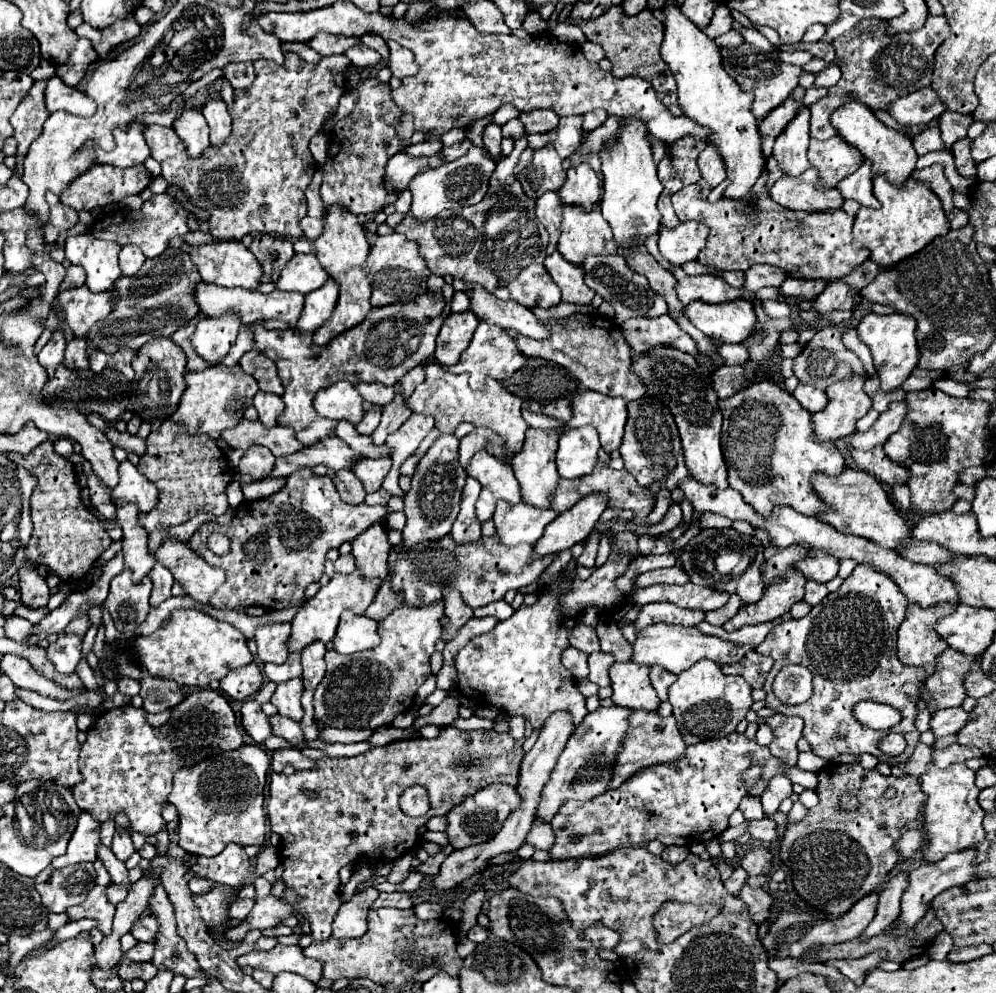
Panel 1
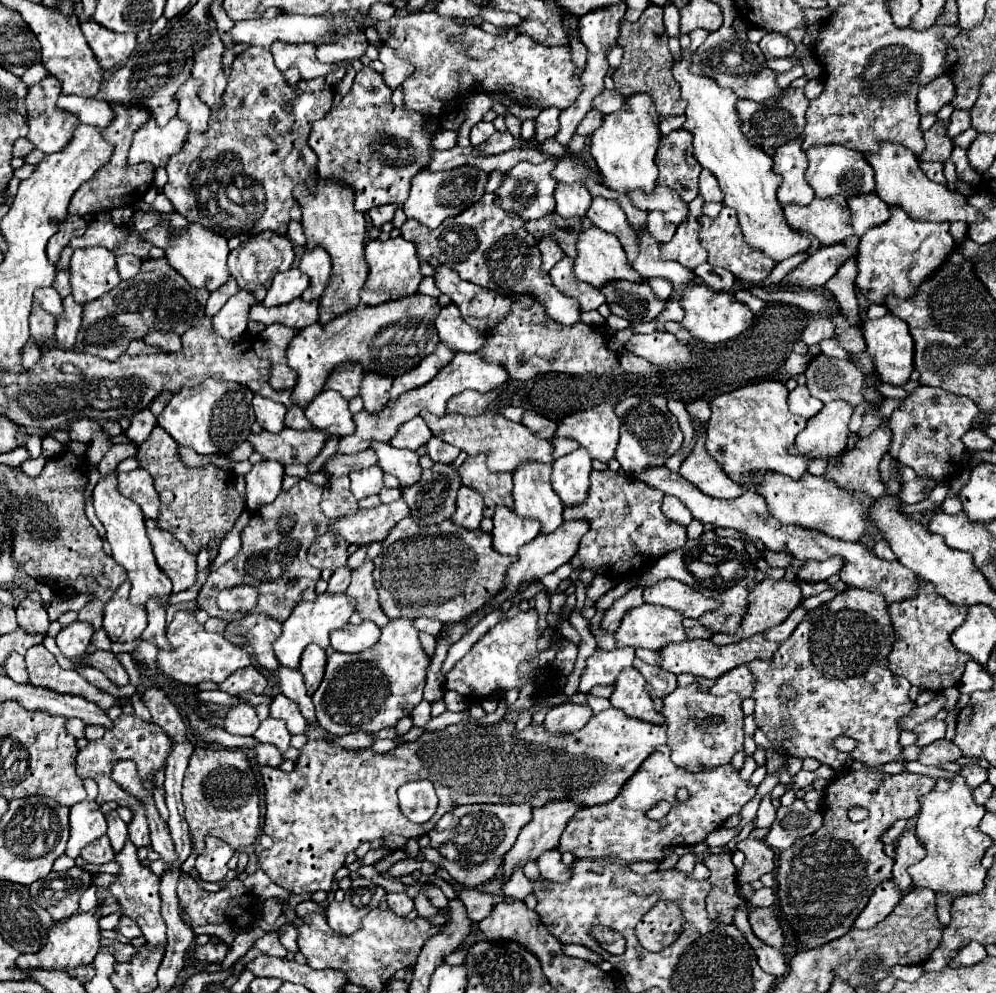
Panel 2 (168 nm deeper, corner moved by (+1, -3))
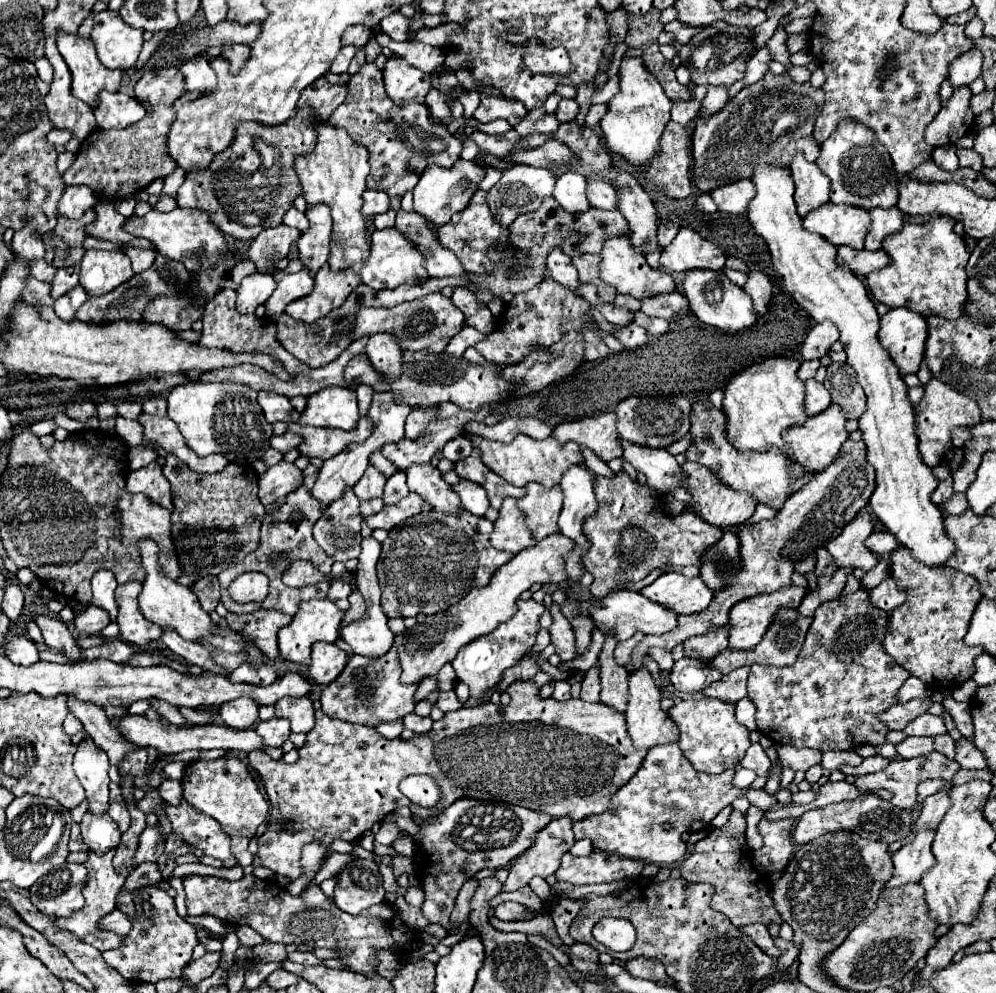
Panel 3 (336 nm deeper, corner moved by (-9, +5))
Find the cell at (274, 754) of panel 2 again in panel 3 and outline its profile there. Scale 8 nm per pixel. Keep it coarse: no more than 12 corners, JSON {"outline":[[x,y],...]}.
{"outline":[[127,715],[123,737],[161,755],[191,749],[265,749],[281,759],[283,749],[265,747],[253,729],[225,725],[175,727]]}

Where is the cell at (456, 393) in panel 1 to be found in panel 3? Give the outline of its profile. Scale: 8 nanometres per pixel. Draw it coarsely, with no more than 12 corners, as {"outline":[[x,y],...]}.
{"outline":[[469,435],[483,463],[515,487],[559,485],[585,465],[579,445]]}

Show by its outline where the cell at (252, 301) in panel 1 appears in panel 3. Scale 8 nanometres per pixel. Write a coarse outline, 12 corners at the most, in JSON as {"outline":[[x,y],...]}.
{"outline":[[323,265],[315,289],[285,313],[313,323],[343,305],[361,283],[355,273],[331,273]]}

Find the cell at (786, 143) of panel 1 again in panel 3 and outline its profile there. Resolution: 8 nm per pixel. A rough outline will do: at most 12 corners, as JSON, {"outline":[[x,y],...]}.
{"outline":[[803,153],[793,159],[801,217],[829,203],[829,177]]}

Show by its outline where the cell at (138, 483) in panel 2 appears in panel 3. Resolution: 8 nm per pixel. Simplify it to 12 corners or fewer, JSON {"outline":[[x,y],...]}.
{"outline":[[159,463],[129,471],[125,487],[173,511]]}

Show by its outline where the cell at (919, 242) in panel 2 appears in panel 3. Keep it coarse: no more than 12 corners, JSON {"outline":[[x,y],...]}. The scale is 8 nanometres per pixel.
{"outline":[[955,219],[887,237],[873,297],[949,321],[967,303],[969,251]]}

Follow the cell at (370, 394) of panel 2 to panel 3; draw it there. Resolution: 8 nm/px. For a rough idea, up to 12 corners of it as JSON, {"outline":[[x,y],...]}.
{"outline":[[375,333],[365,347],[385,377],[401,373],[401,349],[391,333]]}

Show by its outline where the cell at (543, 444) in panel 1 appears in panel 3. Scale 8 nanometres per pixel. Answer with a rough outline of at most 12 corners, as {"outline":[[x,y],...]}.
{"outline":[[529,483],[517,501],[535,541],[559,533],[561,489]]}

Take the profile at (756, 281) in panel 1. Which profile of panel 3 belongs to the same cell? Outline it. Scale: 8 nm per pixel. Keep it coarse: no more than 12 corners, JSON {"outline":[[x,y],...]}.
{"outline":[[837,247],[837,261],[857,277],[865,277],[891,263],[881,251]]}

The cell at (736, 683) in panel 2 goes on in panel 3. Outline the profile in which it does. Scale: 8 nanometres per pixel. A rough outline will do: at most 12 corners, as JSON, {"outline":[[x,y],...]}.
{"outline":[[749,667],[705,687],[703,695],[737,703],[747,697]]}

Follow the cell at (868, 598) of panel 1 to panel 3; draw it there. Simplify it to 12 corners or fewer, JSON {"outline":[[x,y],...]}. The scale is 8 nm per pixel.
{"outline":[[857,591],[815,611],[797,663],[751,665],[777,745],[885,743],[909,673]]}

